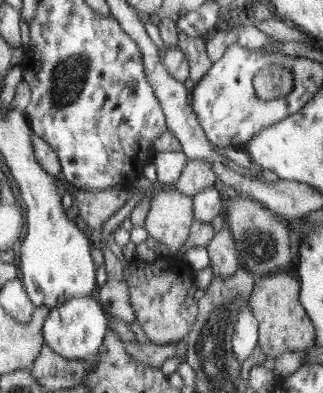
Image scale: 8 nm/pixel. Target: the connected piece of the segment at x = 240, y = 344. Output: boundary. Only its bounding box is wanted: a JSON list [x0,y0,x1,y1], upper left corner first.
[232,301,258,364]

